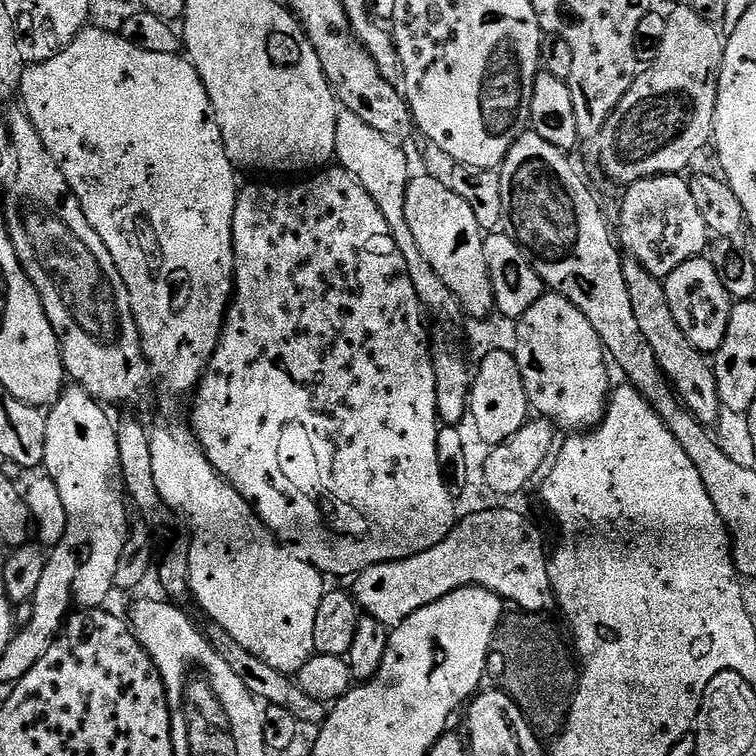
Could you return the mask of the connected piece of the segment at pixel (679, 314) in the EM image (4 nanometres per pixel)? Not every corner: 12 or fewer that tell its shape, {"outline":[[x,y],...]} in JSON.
{"outline":[[707,257],[662,280],[682,333],[703,354],[727,336],[734,305]]}

